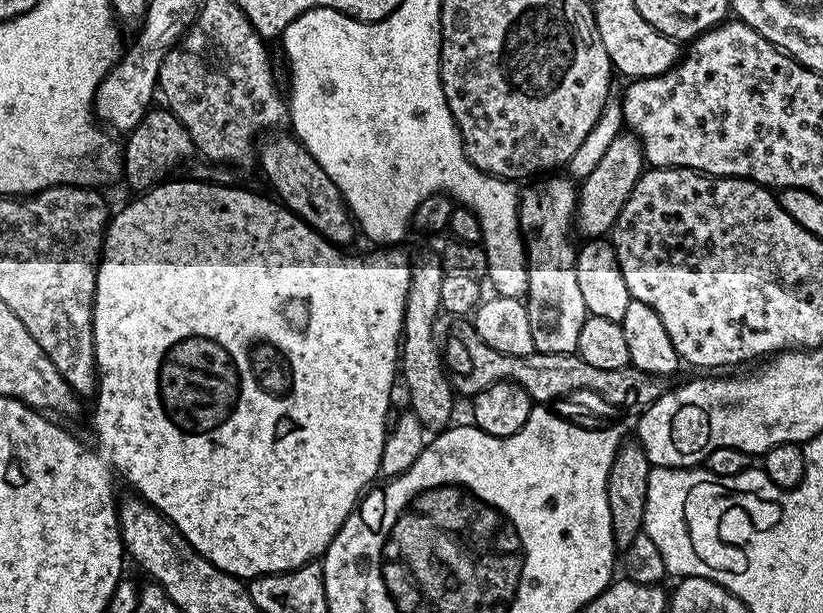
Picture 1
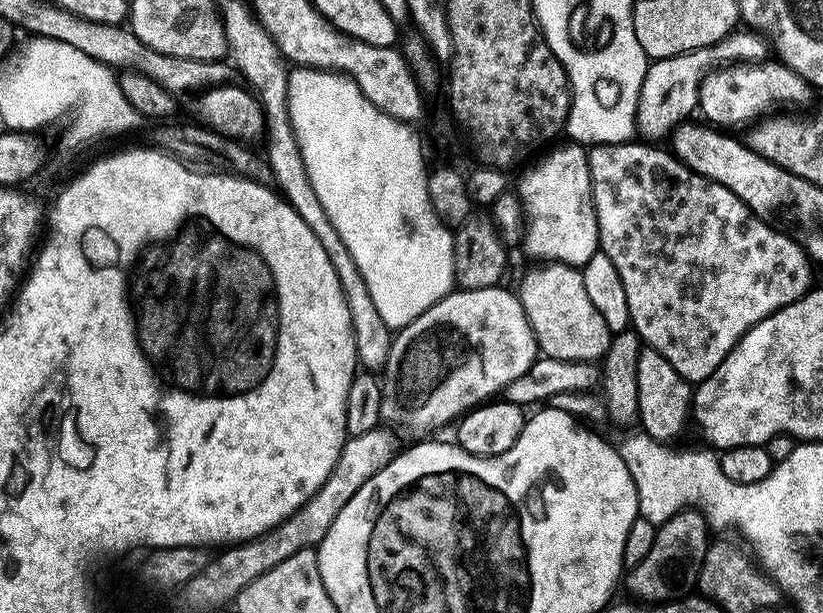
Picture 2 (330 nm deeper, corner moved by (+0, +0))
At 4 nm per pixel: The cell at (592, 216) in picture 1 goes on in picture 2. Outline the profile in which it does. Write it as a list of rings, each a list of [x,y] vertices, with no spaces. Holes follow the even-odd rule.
[[[723,36],[721,40],[724,44],[718,42],[710,46],[702,46],[694,49],[693,52],[683,52],[677,56],[649,63],[636,107],[636,132],[644,135],[641,137],[652,142],[659,141],[656,140],[659,136],[667,137],[670,130],[685,123],[691,117],[688,115],[697,111],[700,84],[705,75],[719,68],[736,64],[732,58],[732,40],[727,36]]]

